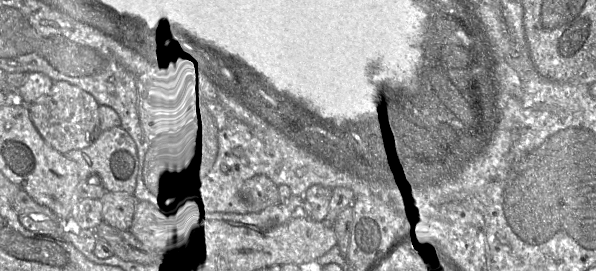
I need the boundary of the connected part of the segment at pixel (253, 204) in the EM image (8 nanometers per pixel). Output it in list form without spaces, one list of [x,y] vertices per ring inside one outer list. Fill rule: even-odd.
[[[265,176],[247,180],[242,187],[242,196],[248,206],[248,213],[257,213],[278,204],[277,186]]]

